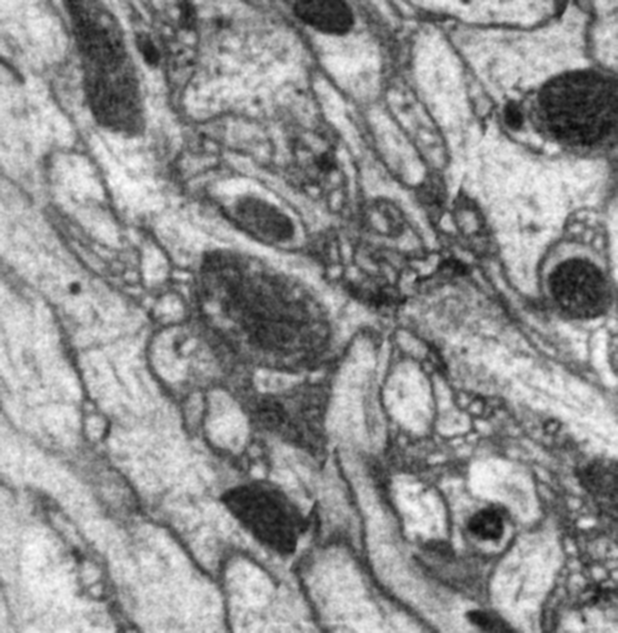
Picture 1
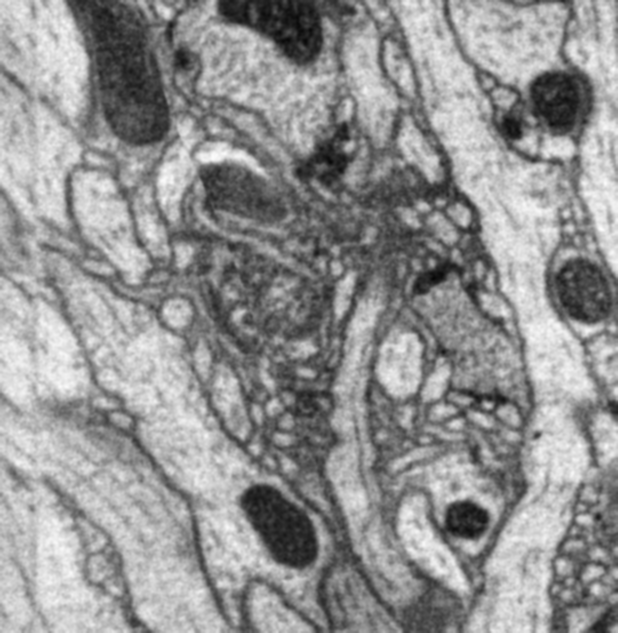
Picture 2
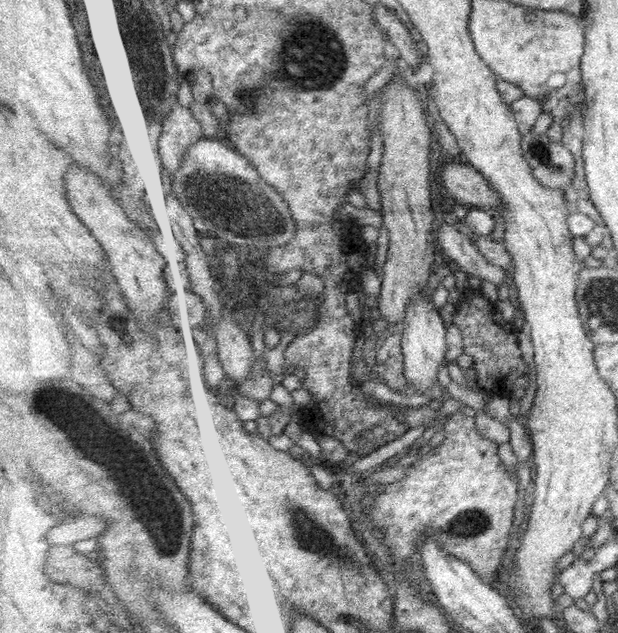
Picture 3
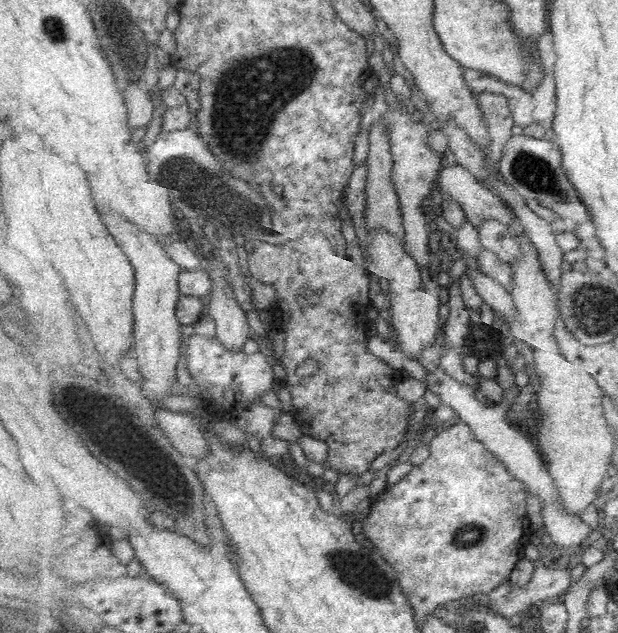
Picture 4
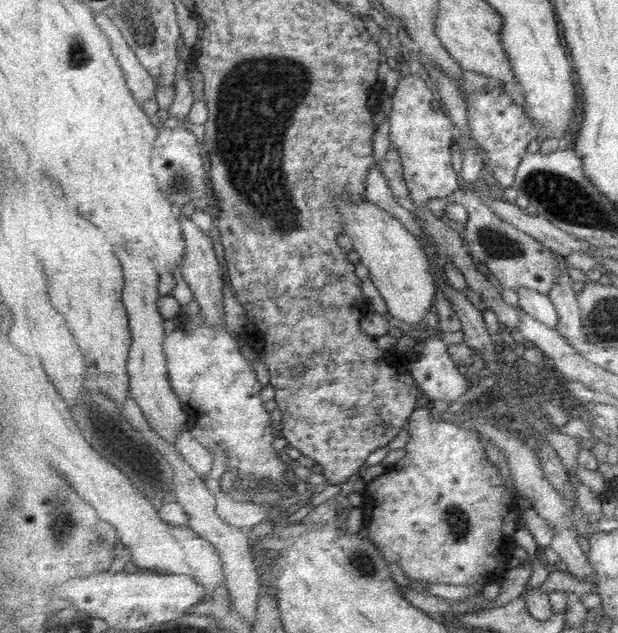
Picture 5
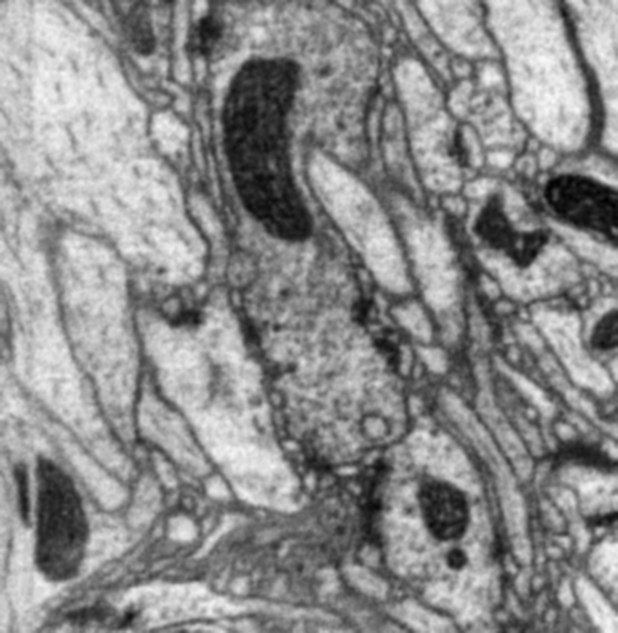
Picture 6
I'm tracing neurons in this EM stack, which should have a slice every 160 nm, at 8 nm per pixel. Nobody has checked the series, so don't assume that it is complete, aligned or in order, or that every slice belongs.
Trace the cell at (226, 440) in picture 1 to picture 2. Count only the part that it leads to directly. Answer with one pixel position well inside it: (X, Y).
(227, 396)

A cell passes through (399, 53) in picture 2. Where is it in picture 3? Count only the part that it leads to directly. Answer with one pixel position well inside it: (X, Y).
(399, 33)

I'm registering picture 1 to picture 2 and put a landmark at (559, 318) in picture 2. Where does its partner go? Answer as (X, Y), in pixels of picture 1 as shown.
(565, 319)

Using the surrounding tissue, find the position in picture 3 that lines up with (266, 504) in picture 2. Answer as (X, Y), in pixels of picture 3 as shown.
(274, 492)

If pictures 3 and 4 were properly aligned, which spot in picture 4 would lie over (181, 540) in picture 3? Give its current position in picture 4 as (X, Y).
(206, 542)

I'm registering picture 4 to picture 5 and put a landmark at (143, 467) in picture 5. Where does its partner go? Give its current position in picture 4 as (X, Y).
(152, 473)

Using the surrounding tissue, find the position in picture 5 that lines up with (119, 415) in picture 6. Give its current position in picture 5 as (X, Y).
(121, 412)

